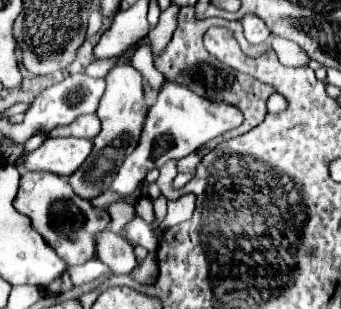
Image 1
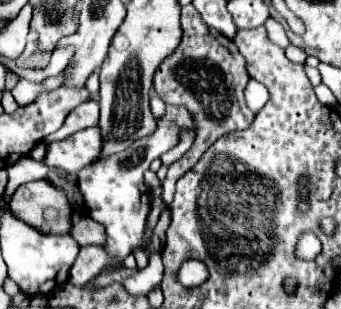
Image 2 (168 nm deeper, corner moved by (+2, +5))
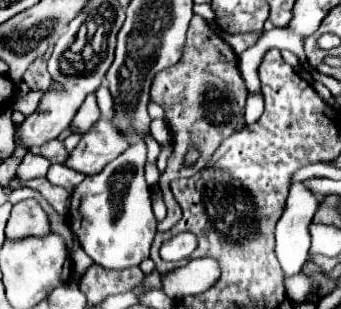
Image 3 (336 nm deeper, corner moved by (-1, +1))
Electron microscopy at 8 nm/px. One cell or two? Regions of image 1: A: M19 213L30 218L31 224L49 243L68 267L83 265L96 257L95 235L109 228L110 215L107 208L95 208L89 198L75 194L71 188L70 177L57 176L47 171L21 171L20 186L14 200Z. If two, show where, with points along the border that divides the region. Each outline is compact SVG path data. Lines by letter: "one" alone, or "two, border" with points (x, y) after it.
A: one

